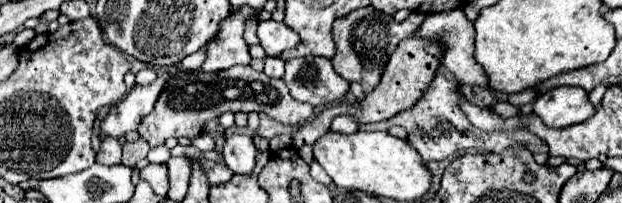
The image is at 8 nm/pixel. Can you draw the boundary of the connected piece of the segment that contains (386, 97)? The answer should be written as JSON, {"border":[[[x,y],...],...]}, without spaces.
{"border":[[[416,34],[404,38],[398,44],[398,48],[394,50],[394,54],[392,54],[392,58],[390,58],[390,62],[388,62],[388,66],[384,70],[382,84],[378,88],[374,88],[374,92],[368,92],[364,102],[356,102],[354,106],[336,104],[336,106],[324,108],[312,122],[306,122],[304,126],[300,126],[296,130],[296,134],[292,136],[294,148],[300,148],[304,144],[314,144],[314,140],[318,140],[318,136],[322,136],[322,132],[328,132],[328,126],[330,126],[334,116],[352,114],[352,116],[356,116],[360,120],[360,124],[366,124],[366,122],[386,120],[386,118],[390,118],[390,116],[394,116],[394,114],[398,114],[402,110],[412,108],[424,96],[424,92],[428,90],[430,80],[434,80],[436,70],[440,68],[442,52],[444,52],[444,46],[438,40],[422,38],[422,36],[416,36]]]}

